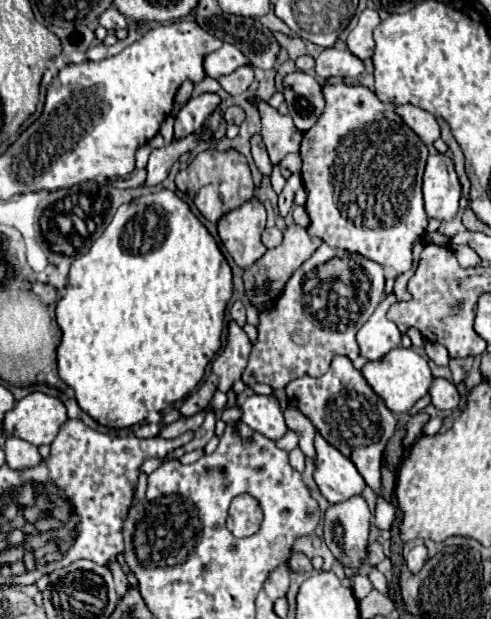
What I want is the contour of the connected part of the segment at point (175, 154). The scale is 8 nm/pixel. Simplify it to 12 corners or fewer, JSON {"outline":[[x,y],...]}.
{"outline":[[194,131],[174,139],[162,149],[152,149],[148,179],[144,185],[158,185],[170,167],[186,151],[196,149],[202,133]]}

